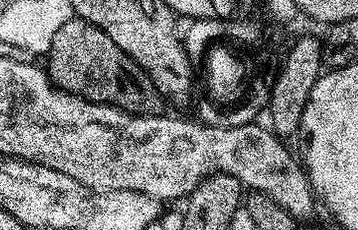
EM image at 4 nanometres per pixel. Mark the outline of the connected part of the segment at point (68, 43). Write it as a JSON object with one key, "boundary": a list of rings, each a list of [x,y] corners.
{"boundary":[[[74,17],[60,26],[54,35],[47,60],[49,60],[47,74],[54,87],[70,91],[72,95],[78,95],[81,99],[92,103],[105,103],[109,107],[126,111],[129,115],[160,115],[166,110],[166,100],[159,93],[159,89],[155,89],[151,77],[147,77],[147,73],[143,73],[143,69],[139,69],[139,65],[135,65],[135,61],[127,57],[123,49],[119,49],[119,45],[115,45],[115,41],[107,37],[107,33],[103,33],[103,29],[91,25],[85,19]]]}

